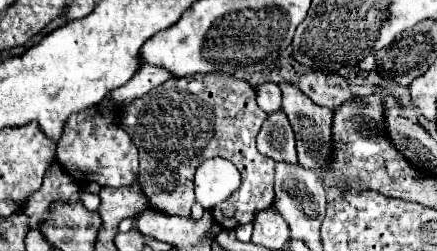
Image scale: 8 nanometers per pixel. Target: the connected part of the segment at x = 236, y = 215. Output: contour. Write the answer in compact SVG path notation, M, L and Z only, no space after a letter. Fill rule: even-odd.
M207 72L207 76L187 76L187 78L171 78L165 84L153 88L147 96L141 96L139 100L133 100L121 114L121 126L127 130L129 136L133 136L135 146L139 148L139 184L149 198L149 204L153 210L159 210L163 214L175 214L175 216L189 216L191 204L195 202L193 196L193 174L199 162L207 160L209 156L223 156L225 160L231 160L237 170L241 172L241 185L228 200L213 209L214 221L224 229L233 230L239 224L252 223L260 210L272 206L275 199L274 174L275 162L273 159L263 156L256 147L256 136L265 122L267 114L257 106L255 102L255 90L229 74L221 72ZM220 212L225 221L220 221Z

